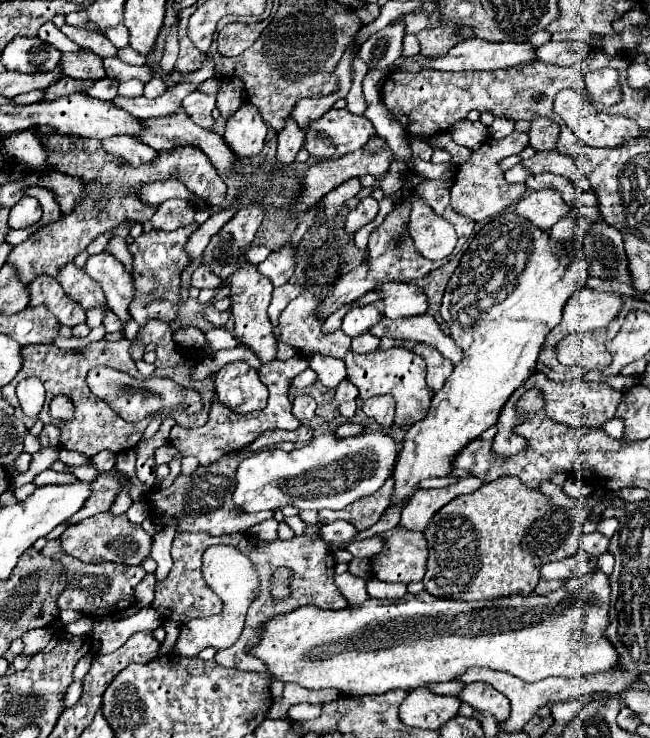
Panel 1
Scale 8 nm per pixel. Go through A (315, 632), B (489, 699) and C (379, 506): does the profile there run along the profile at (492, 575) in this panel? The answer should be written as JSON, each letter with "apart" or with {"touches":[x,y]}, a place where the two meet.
{"A":{"touches":[475,600]},"B":"apart","C":"apart"}

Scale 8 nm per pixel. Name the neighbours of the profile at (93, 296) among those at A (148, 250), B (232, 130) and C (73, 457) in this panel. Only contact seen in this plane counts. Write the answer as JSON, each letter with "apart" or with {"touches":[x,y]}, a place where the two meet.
{"A":"apart","B":"apart","C":"apart"}

